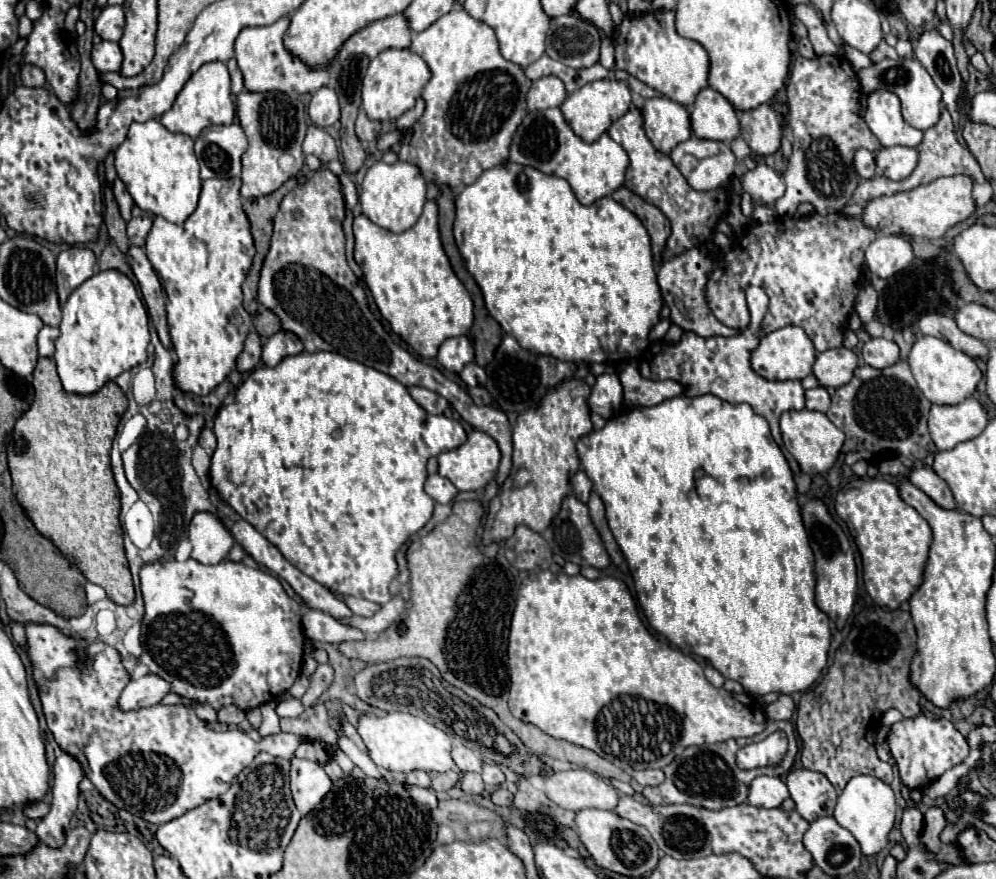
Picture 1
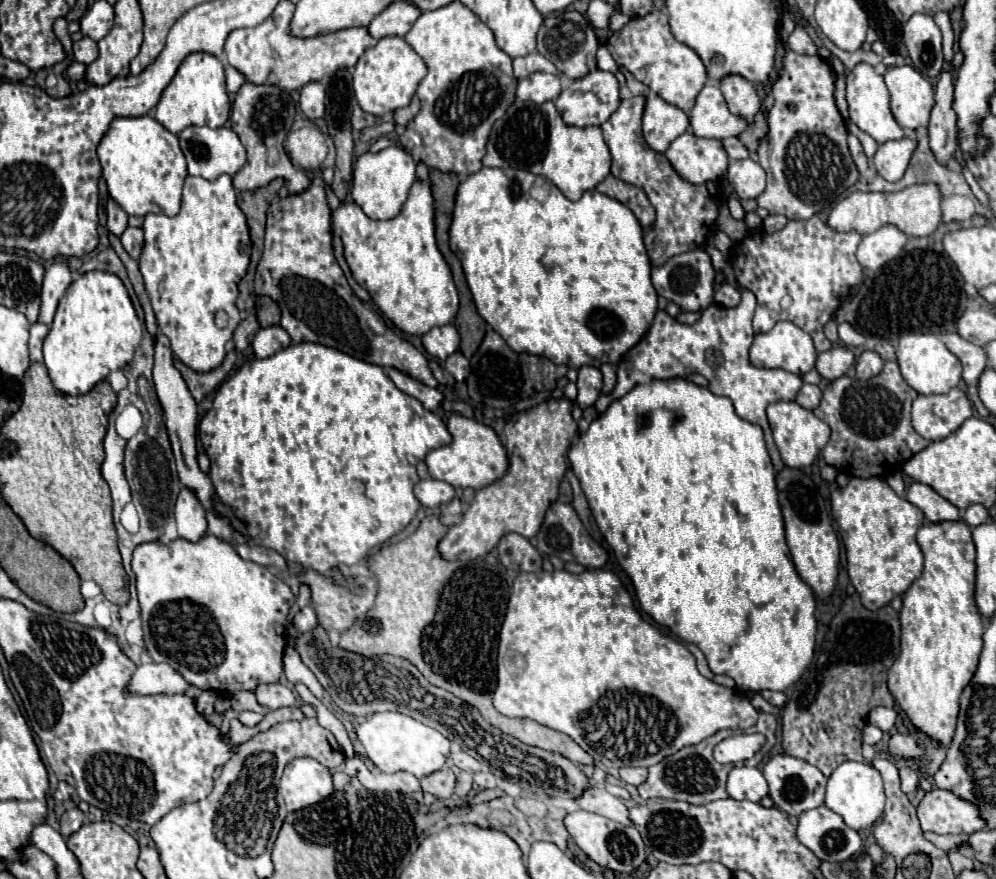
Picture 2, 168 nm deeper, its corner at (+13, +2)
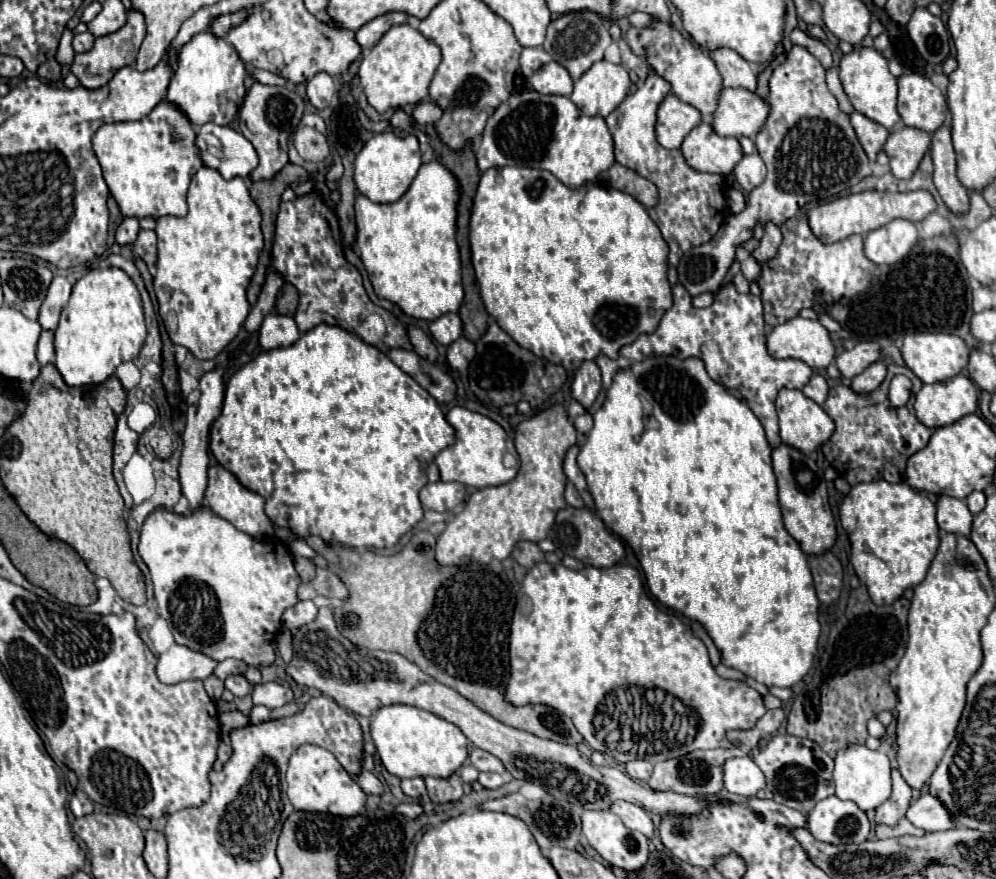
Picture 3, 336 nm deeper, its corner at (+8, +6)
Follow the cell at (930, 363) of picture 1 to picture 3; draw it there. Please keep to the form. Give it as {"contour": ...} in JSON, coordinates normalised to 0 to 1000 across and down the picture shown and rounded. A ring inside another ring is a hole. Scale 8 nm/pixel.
{"contour":[[[915,379],[909,383],[905,402],[911,418],[927,436],[945,436],[945,433],[957,431],[971,418],[971,411],[973,411],[973,395],[965,383],[955,379]]]}

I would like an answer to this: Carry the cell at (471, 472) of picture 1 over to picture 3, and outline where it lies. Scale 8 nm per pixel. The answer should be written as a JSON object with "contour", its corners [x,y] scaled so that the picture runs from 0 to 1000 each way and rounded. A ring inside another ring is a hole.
{"contour":[[[455,463],[449,470],[449,479],[457,488],[457,504],[445,511],[437,522],[445,547],[459,547],[483,556],[493,552],[505,552],[517,545],[521,536],[521,518],[515,502],[509,497],[507,488],[501,481],[467,463]]]}

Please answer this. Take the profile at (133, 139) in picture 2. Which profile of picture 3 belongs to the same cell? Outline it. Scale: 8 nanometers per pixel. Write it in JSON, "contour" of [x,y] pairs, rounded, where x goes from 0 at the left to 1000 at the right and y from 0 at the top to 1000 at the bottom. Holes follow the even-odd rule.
{"contour":[[[162,115],[140,138],[109,140],[95,149],[91,165],[101,185],[103,204],[123,247],[186,247],[190,206],[204,190],[196,156],[194,140],[170,115]]]}

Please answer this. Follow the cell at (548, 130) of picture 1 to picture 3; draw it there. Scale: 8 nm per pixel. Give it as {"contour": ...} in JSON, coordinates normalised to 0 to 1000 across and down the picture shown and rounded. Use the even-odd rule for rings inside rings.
{"contour":[[[535,101],[517,104],[489,135],[483,165],[479,170],[481,195],[525,188],[553,195],[571,213],[583,213],[595,206],[603,195],[617,185],[615,156],[605,133],[585,131],[571,110],[545,108]]]}

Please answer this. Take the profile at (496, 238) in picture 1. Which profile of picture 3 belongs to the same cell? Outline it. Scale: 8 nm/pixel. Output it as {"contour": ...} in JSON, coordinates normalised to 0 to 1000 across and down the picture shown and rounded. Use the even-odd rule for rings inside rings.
{"contour":[[[507,190],[503,197],[499,197],[497,192],[491,192],[483,199],[483,206],[475,226],[471,274],[473,274],[473,297],[477,304],[483,340],[487,345],[489,356],[495,358],[497,365],[503,370],[503,374],[507,374],[525,397],[535,399],[539,406],[545,406],[555,415],[565,415],[569,422],[577,422],[585,411],[597,408],[599,404],[609,404],[617,408],[619,397],[623,397],[623,392],[636,390],[646,379],[656,379],[656,374],[660,374],[668,354],[676,347],[676,333],[670,317],[672,281],[662,258],[648,240],[648,235],[640,226],[636,226],[632,220],[621,215],[607,215],[599,208],[587,208],[579,215],[573,215],[565,210],[551,195],[533,192],[533,190]]]}

